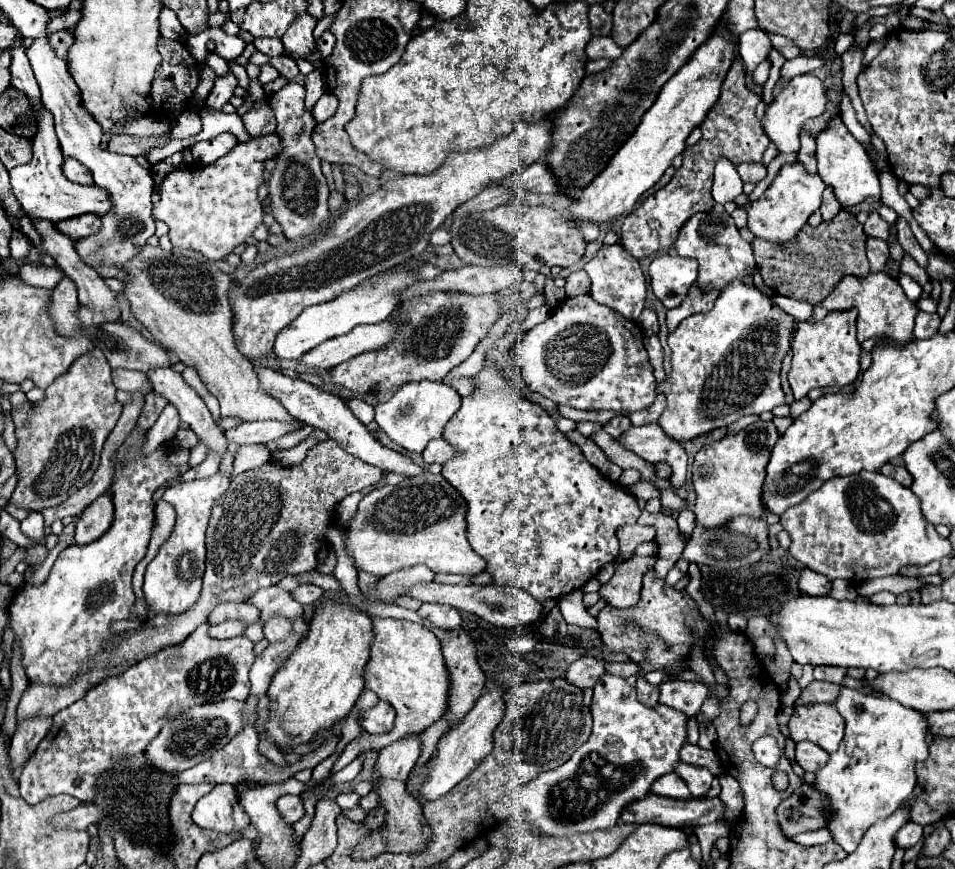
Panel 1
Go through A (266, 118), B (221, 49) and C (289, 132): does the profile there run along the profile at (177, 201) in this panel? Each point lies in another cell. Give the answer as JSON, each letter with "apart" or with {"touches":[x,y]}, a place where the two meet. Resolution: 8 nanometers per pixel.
{"A":{"touches":[263,134]},"B":"apart","C":{"touches":[280,144]}}

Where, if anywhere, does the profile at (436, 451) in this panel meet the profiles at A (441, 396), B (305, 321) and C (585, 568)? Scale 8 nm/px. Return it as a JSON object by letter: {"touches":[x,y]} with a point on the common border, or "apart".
{"A":{"touches":[428,443]},"B":"apart","C":{"touches":[452,446]}}

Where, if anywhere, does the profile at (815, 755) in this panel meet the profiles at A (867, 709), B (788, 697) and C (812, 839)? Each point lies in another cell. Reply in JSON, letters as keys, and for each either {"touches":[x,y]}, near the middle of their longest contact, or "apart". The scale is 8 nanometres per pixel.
{"A":{"touches":[824,765]},"B":"apart","C":"apart"}

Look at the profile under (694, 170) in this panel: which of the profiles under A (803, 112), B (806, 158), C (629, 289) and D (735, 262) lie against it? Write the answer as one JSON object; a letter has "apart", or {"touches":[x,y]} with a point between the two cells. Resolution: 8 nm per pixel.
{"A":{"touches":[764,132]},"B":"apart","C":{"touches":[628,251]},"D":{"touches":[688,219]}}

